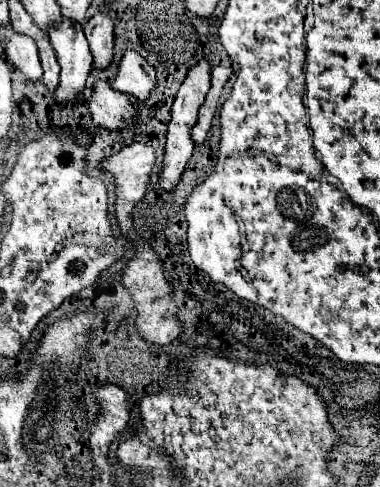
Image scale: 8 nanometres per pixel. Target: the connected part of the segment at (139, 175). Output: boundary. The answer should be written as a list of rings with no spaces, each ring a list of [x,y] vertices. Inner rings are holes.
[[[139,142],[121,148],[117,154],[113,154],[113,156],[109,156],[101,162],[101,168],[115,178],[115,198],[117,198],[115,200],[115,218],[117,218],[117,224],[119,224],[121,232],[135,232],[133,222],[131,222],[131,212],[133,212],[135,204],[145,196],[147,178],[149,178],[149,172],[153,168],[153,164],[155,164],[153,146],[139,144]]]

